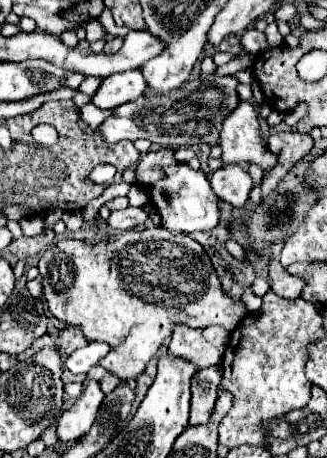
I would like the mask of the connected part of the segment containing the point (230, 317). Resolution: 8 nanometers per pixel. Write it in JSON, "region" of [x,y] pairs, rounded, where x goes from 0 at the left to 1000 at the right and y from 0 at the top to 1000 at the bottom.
{"region":[[[505,496],[407,500],[352,526],[333,526],[333,535],[321,535],[321,526],[266,531],[187,522],[119,561],[113,583],[131,605],[150,679],[205,710],[248,714],[272,745],[333,749],[339,766],[303,797],[352,814],[370,832],[419,828],[480,762],[529,731],[535,714],[566,710],[578,718],[627,718],[639,710],[676,710],[713,723],[749,692],[749,666],[737,657],[719,662],[682,640],[627,544],[578,513],[535,513]]]}

